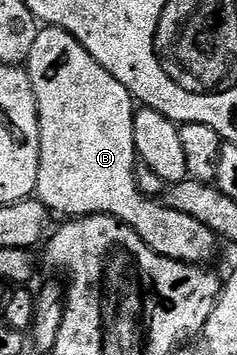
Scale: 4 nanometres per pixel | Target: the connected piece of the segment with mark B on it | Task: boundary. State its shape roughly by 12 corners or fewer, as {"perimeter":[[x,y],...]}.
{"perimeter":[[71,34],[26,61],[35,195],[112,216],[159,256],[207,265],[190,215],[135,182],[132,95]]}

